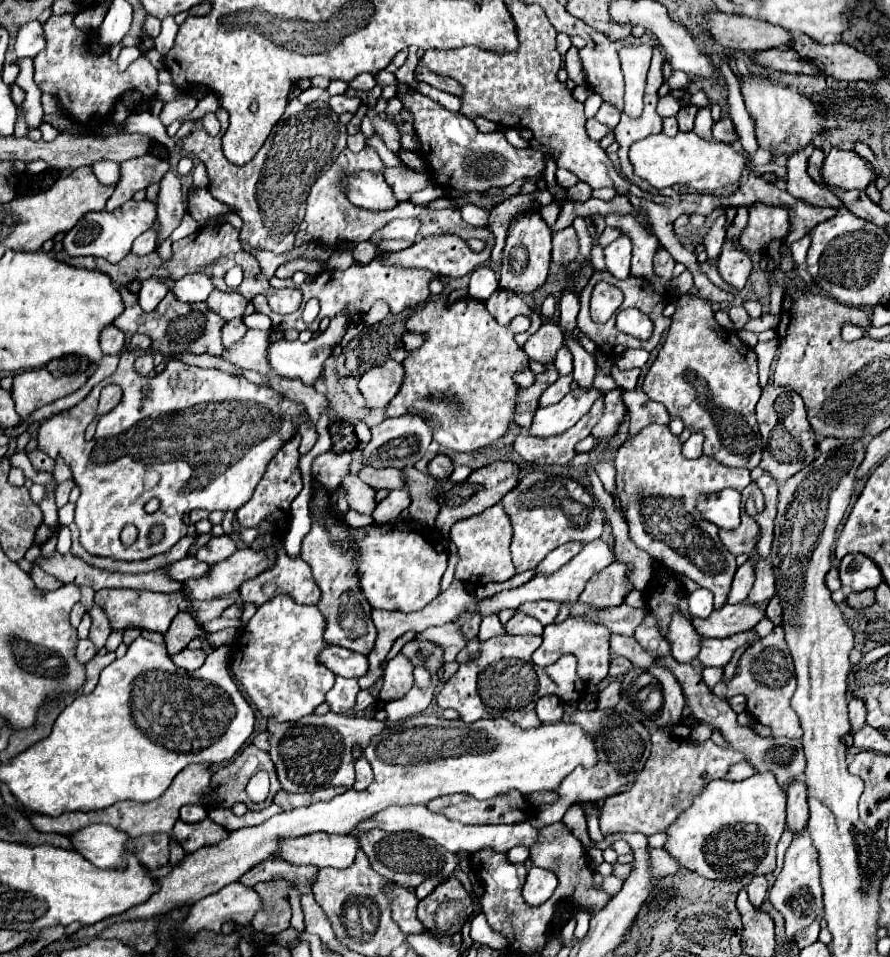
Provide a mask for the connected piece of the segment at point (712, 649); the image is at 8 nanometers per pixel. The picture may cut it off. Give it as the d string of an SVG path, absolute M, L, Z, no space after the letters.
M753 629L745 631L745 633L737 633L733 637L725 637L725 639L703 639L699 661L705 667L725 667L739 647L751 645L757 639L759 639L759 635Z

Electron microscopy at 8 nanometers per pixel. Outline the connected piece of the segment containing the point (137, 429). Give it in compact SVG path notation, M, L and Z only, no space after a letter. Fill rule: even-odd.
M125 351L117 371L111 377L97 383L91 393L75 407L51 415L47 421L43 421L35 435L39 451L45 451L51 459L63 459L71 467L71 473L75 473L75 483L81 489L81 495L75 503L75 525L79 529L81 545L91 555L129 562L149 559L169 551L181 537L187 535L183 517L193 509L237 511L241 505L245 505L261 481L269 459L285 441L295 435L295 425L307 419L301 405L287 401L283 395L269 387L253 385L239 375L229 375L219 369L191 367L183 361L169 361L161 373L141 377L133 363L133 353ZM109 383L117 383L123 389L123 399L113 411L97 417L99 393ZM147 385L151 395L141 399L141 389ZM93 419L97 419L97 431L91 441L85 441L85 429L93 423ZM153 497L161 501L161 507L155 513L145 513L143 507ZM125 525L135 525L139 529L139 537L131 547L123 547L120 539ZM155 525L165 529L163 539L159 543L149 543L149 531Z

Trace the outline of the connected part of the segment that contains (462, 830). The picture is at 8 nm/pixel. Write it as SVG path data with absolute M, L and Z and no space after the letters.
M409 805L409 807L389 807L385 809L383 813L363 821L361 825L357 825L353 829L353 835L357 833L363 833L363 831L369 831L373 827L379 827L383 831L413 831L413 833L419 833L423 837L429 837L433 839L437 845L445 847L447 851L451 853L457 853L457 851L469 851L469 853L475 853L479 849L493 849L497 853L507 853L509 849L517 847L517 845L523 845L527 849L531 849L535 843L537 843L537 837L539 837L539 829L535 829L531 823L515 823L515 825L461 825L461 823L455 823L455 821L449 821L447 817L441 817L437 813L431 813L425 805Z

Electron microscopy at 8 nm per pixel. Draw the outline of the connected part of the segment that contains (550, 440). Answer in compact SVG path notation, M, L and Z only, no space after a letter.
M603 397L591 407L591 411L575 427L567 429L565 433L557 437L545 437L545 439L521 433L515 439L513 449L525 461L535 465L571 465L573 457L577 455L575 445L591 433L593 425L601 417L601 411L603 411Z

